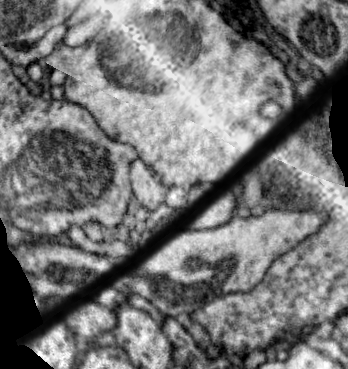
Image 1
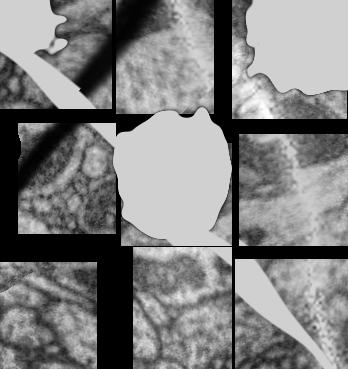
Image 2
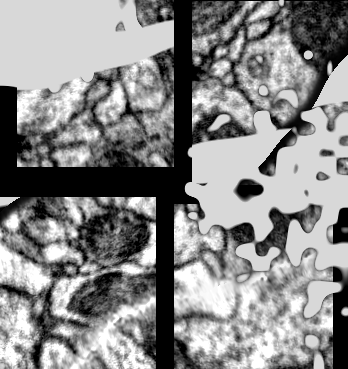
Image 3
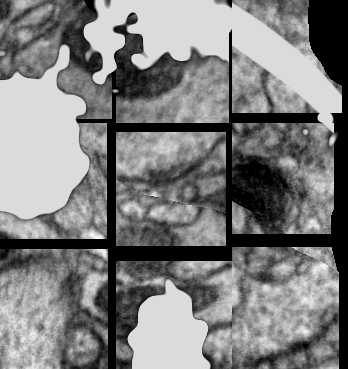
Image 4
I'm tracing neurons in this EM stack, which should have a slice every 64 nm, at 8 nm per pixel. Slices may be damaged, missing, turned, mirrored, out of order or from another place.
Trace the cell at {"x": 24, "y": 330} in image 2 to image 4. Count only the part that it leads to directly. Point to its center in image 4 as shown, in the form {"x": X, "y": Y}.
{"x": 83, "y": 350}

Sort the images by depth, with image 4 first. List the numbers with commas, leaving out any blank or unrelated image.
4, 3, 1, 2

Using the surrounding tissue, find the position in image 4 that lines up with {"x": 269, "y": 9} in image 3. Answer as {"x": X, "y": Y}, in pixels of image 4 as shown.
{"x": 39, "y": 16}

